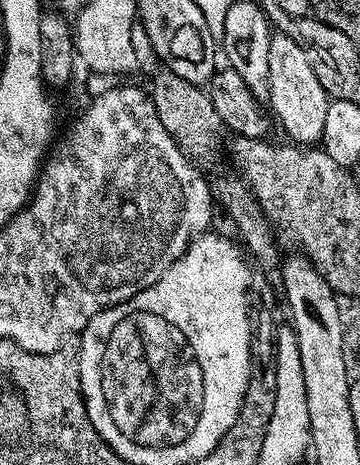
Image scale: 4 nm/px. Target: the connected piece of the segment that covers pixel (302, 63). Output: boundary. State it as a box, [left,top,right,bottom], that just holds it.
[267,33,330,145]

